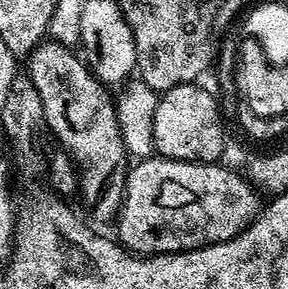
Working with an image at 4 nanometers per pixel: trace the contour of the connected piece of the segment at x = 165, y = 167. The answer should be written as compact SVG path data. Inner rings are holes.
M152 155L134 165L126 172L116 236L136 256L183 253L216 245L244 233L260 216L259 190L242 172L227 169L221 163L169 160Z

